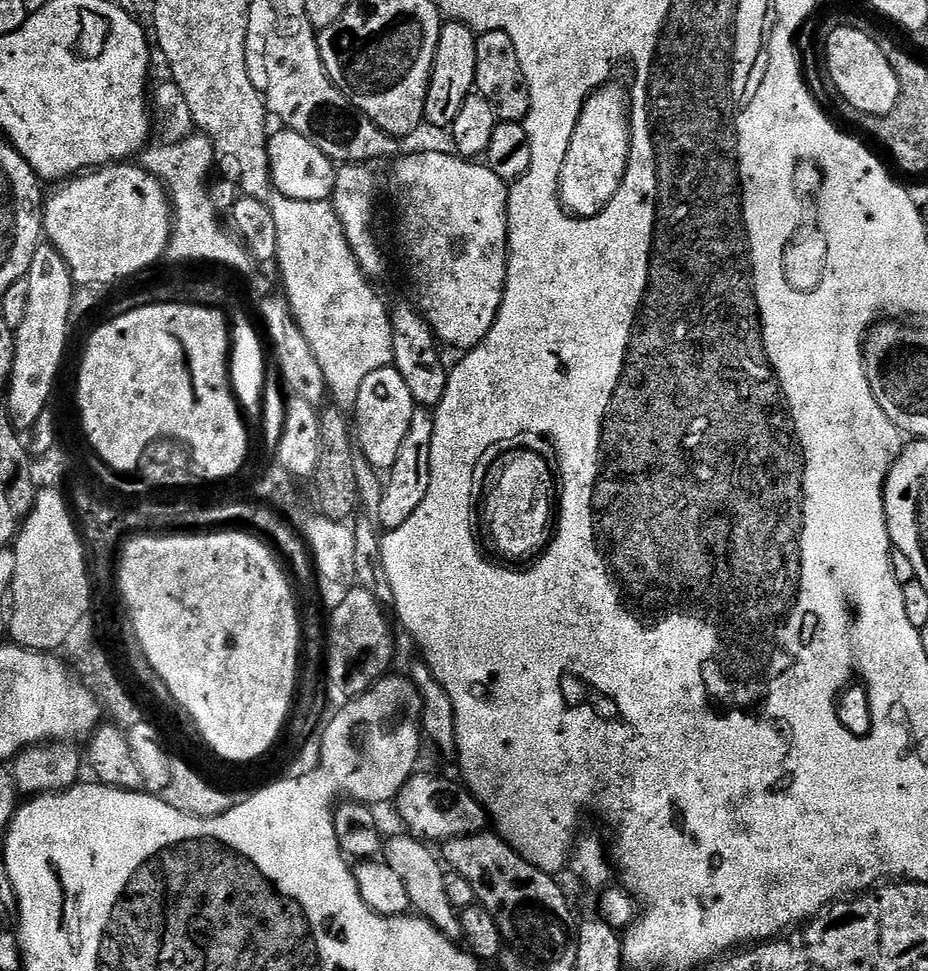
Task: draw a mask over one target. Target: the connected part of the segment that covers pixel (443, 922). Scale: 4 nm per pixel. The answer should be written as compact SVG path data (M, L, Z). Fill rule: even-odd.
M401 834L392 841L385 843L382 848L382 860L402 878L403 885L406 886L408 903L411 911L417 916L423 916L425 920L447 936L449 940L456 942L461 939L460 921L457 909L450 906L450 898L446 894L446 882L444 881L445 869L441 861L431 852L429 845L425 841L418 840L414 836ZM437 860L437 861L436 861Z

